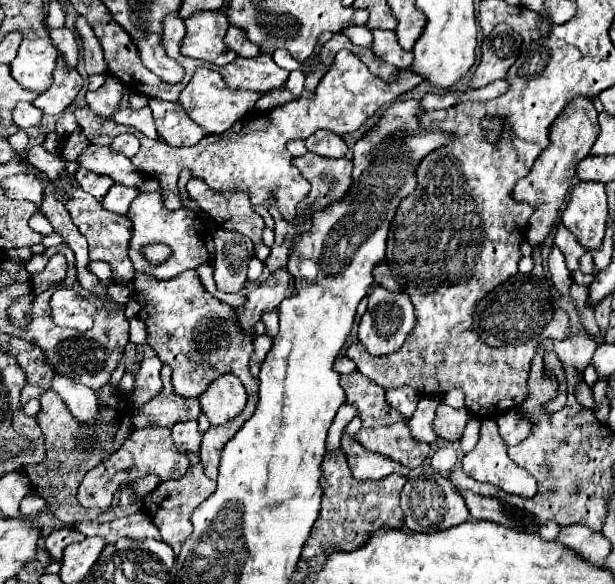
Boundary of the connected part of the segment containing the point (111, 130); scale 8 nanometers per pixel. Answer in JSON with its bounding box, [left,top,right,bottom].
[73,109,141,145]

